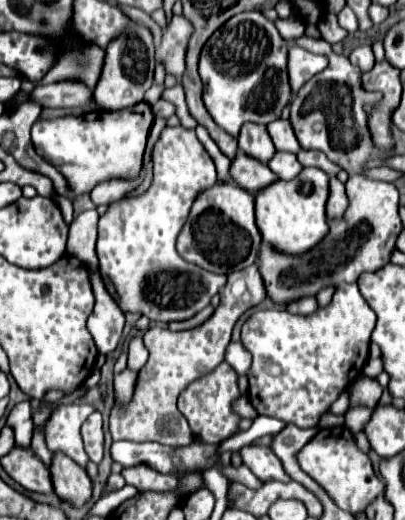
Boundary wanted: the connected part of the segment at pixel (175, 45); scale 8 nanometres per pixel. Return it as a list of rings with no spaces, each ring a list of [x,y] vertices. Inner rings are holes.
[[[173,16],[169,26],[163,32],[163,40],[157,48],[157,62],[163,64],[167,74],[179,78],[185,72],[185,50],[187,40],[193,32],[193,26],[183,16]]]

